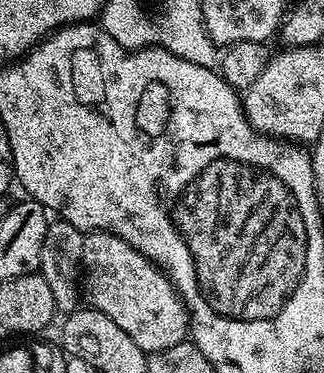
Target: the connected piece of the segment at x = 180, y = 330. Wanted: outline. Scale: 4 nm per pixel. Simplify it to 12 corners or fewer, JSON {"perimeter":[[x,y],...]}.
{"perimeter":[[111,232],[83,237],[81,296],[145,353],[189,336],[171,279]]}

